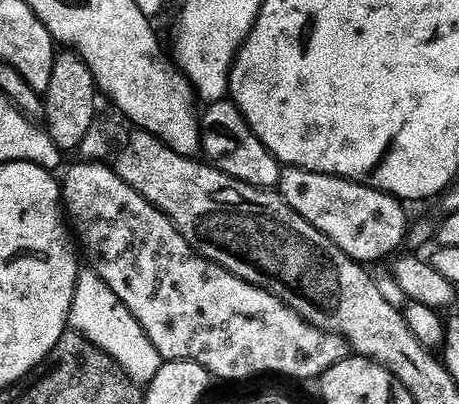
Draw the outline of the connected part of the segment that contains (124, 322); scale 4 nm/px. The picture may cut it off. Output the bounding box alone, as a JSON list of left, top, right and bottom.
[69,269,163,385]

